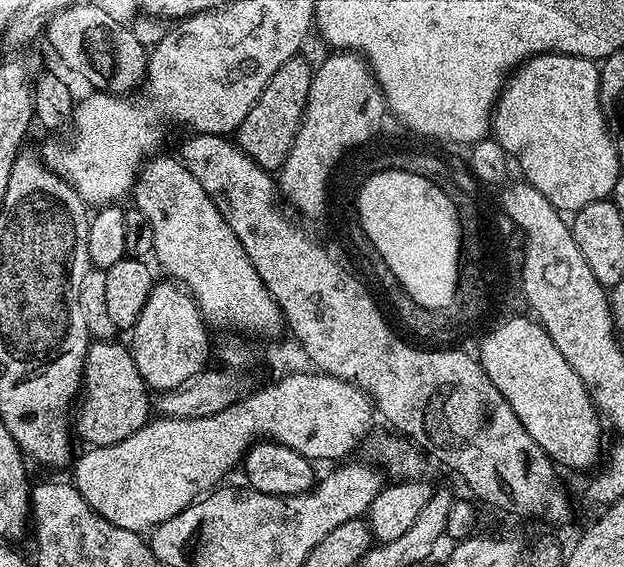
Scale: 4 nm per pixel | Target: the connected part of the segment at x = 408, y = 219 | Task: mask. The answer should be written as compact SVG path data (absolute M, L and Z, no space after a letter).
M381 170L370 175L356 191L356 212L365 218L370 237L386 255L395 274L406 283L414 298L428 306L447 302L454 285L457 230L450 203L420 178Z

